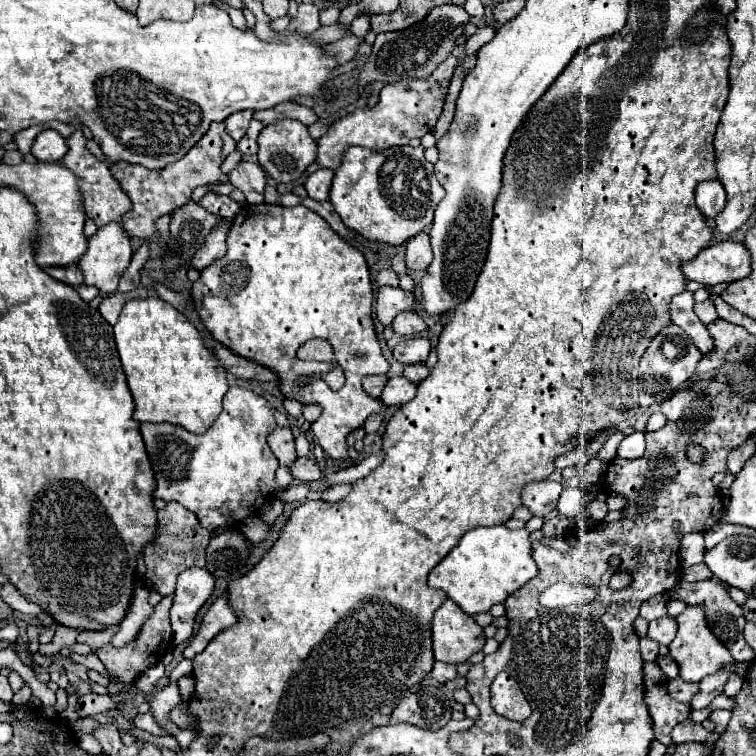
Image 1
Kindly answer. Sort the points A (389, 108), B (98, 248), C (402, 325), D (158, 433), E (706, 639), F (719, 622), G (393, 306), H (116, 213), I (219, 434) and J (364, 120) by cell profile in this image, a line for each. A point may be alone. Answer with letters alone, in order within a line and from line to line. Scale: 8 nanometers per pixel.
A J
B
C
D I
E
F
G
H

